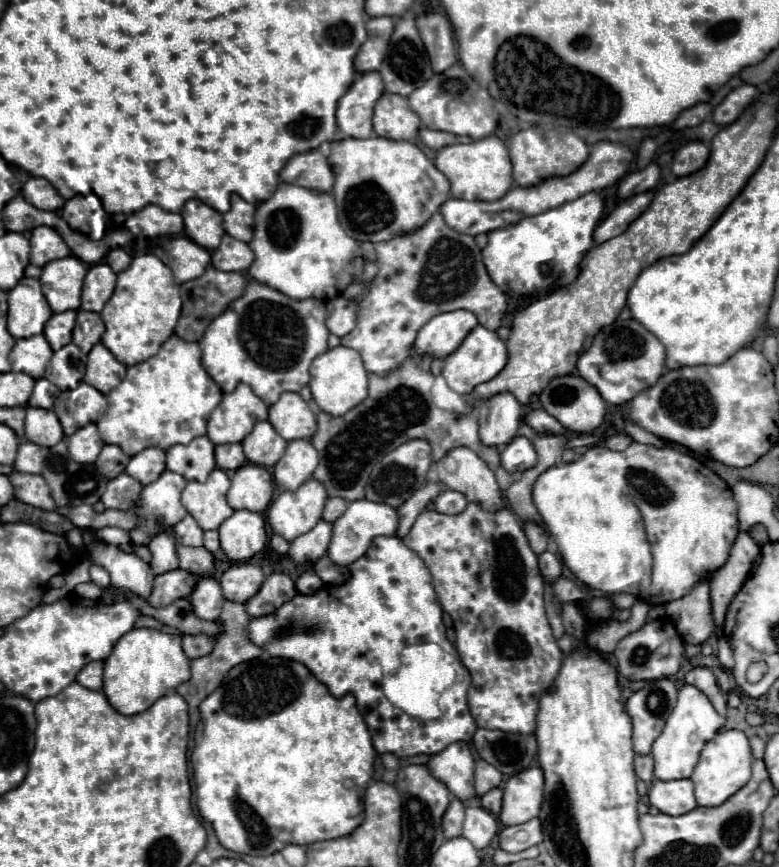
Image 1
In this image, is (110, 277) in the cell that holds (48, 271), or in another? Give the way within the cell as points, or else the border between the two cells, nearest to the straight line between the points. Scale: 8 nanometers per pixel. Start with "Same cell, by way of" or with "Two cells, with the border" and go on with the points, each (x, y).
Two cells, with the border (80, 309), (81, 293), (84, 278), (86, 277), (87, 271), (89, 270), (90, 266)

